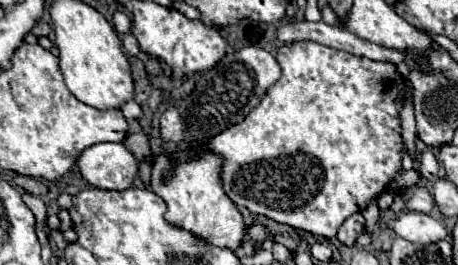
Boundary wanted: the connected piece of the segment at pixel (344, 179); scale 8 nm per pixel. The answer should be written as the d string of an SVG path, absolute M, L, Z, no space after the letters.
M292 42L292 44L284 44L278 48L276 54L278 64L282 66L282 76L280 80L266 92L266 96L262 98L262 102L236 126L230 126L228 130L224 130L222 134L218 134L216 138L212 138L208 142L208 150L220 154L224 158L224 166L222 166L222 184L226 194L232 198L234 204L248 208L254 214L262 214L270 220L276 220L280 224L288 224L292 228L300 228L324 238L334 240L336 232L340 228L340 224L356 214L362 212L370 200L378 198L382 192L386 192L386 184L390 184L390 180L394 180L394 176L400 174L402 170L402 126L400 126L400 110L406 102L408 96L408 88L406 88L406 78L400 76L400 72L396 70L396 64L390 62L380 62L380 60L368 60L364 56L354 56L350 52L344 50L336 50L324 44L316 44L316 42Z

